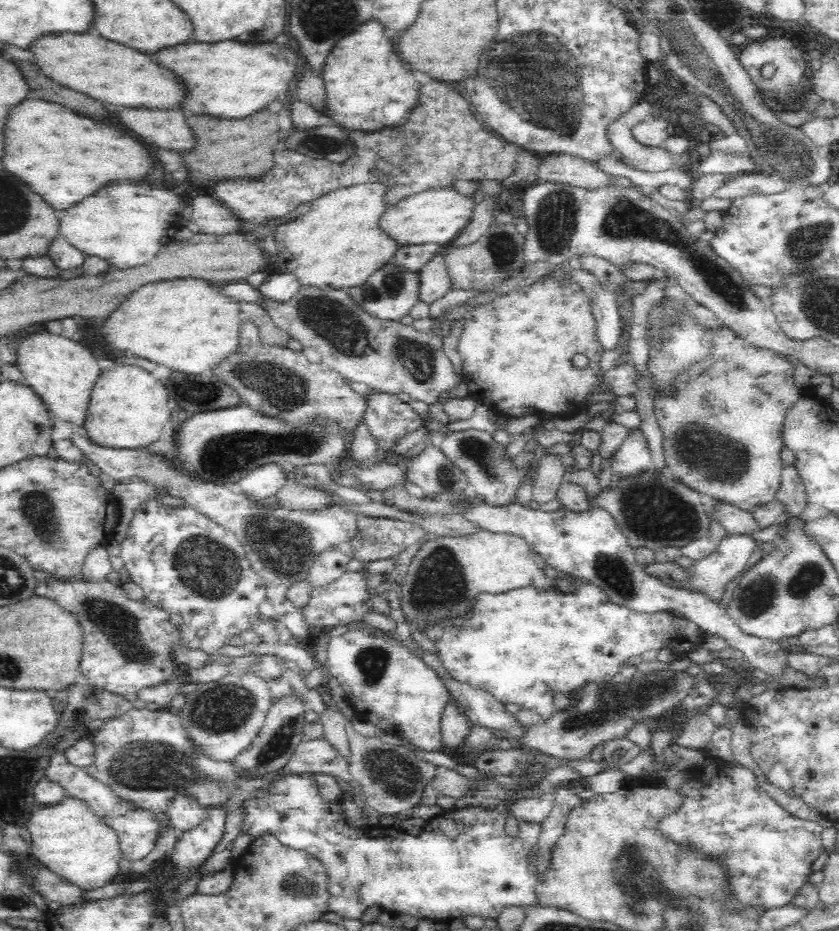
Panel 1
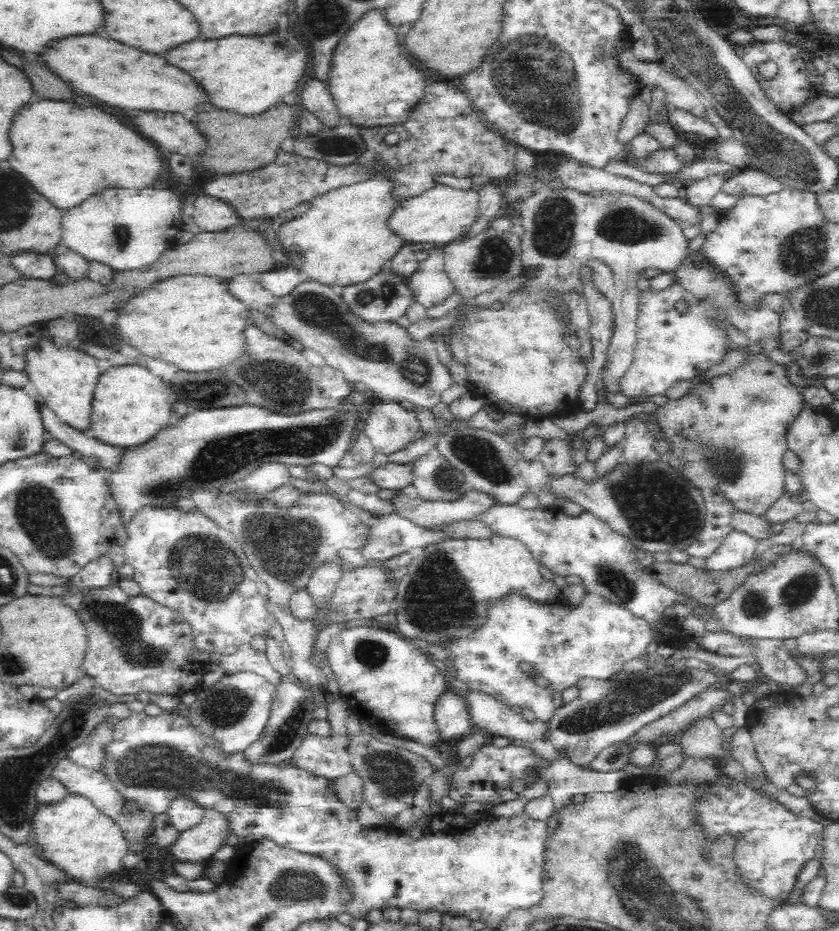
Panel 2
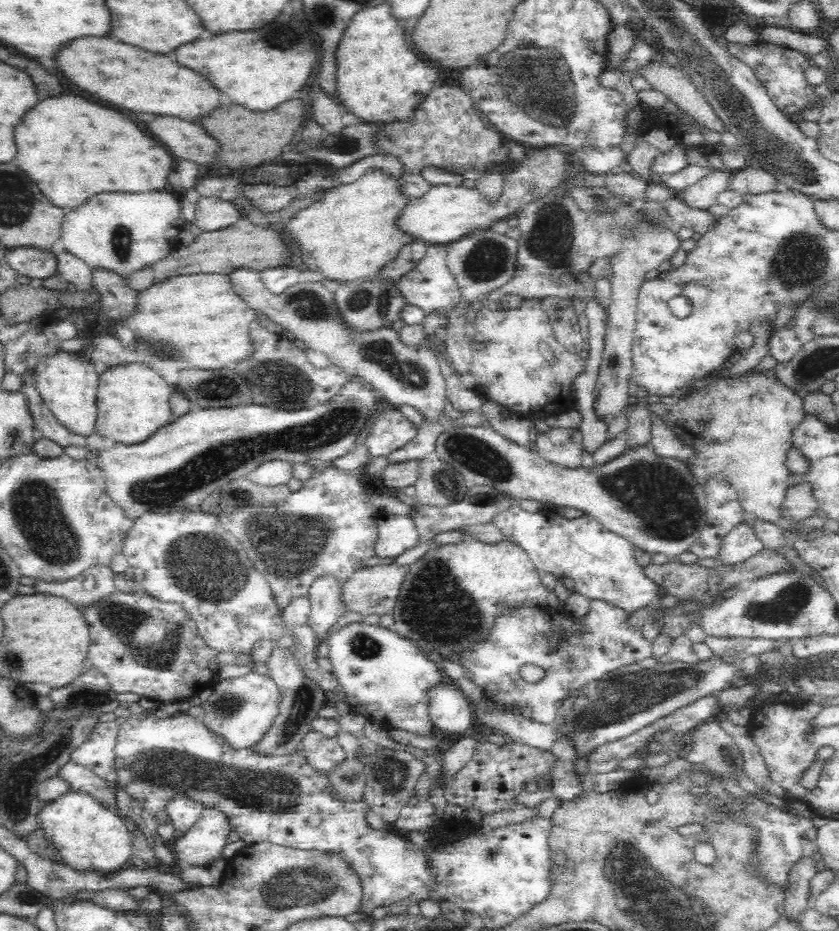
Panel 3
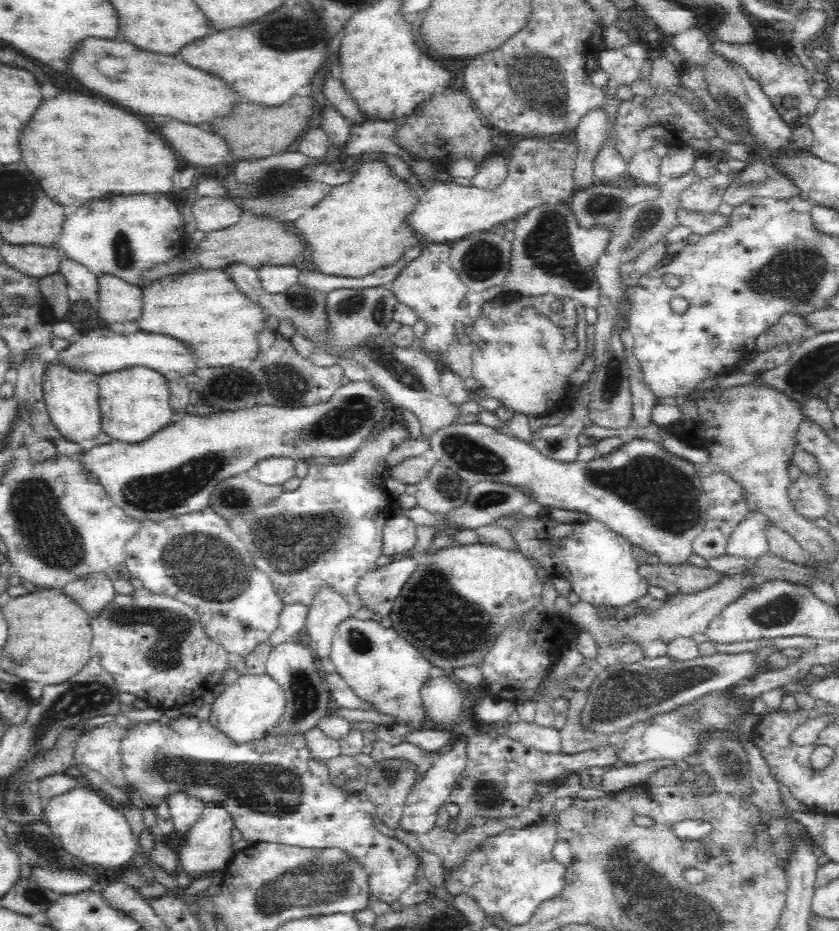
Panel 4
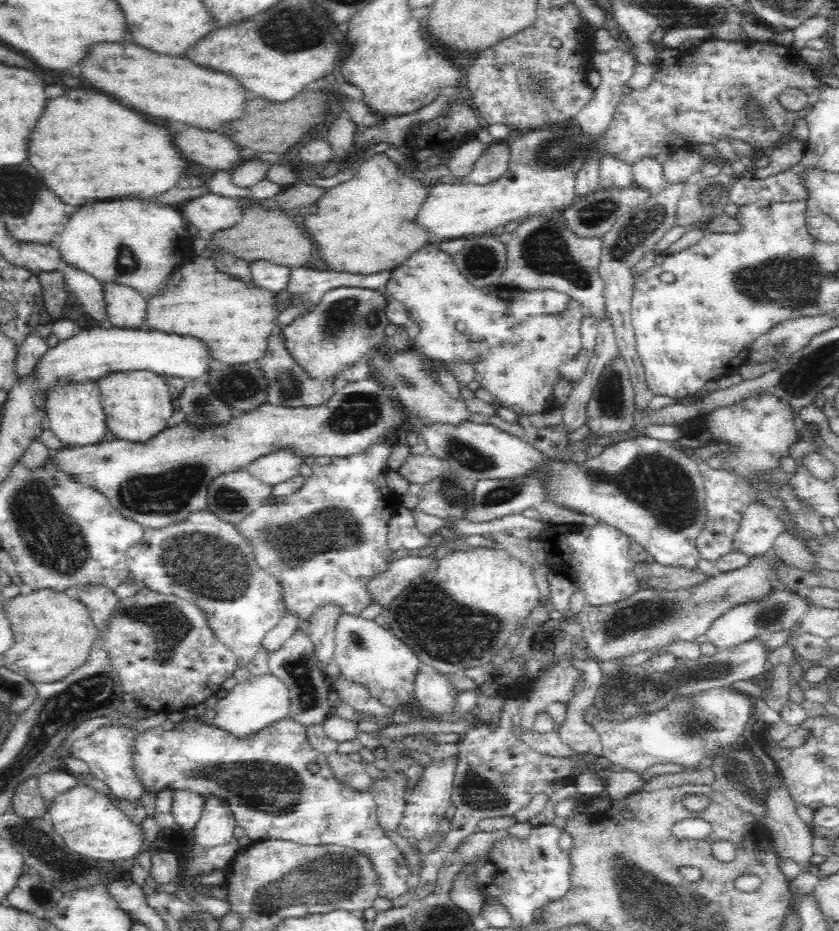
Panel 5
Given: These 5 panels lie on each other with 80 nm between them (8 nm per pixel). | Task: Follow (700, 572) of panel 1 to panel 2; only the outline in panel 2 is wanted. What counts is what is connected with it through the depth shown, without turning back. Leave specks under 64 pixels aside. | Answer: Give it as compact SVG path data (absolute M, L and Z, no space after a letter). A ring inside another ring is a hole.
M732 530L714 554L702 560L701 570L705 572L734 572L752 561L758 540Z

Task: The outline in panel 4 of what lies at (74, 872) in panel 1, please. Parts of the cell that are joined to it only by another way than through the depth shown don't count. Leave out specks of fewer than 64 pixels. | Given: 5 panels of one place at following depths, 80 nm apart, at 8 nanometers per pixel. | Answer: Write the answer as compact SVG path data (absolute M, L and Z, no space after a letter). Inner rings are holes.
M74 787L70 792L55 796L43 807L43 823L60 840L61 848L81 865L96 868L125 869L130 867L139 846L136 836L123 813L110 806L98 792Z

